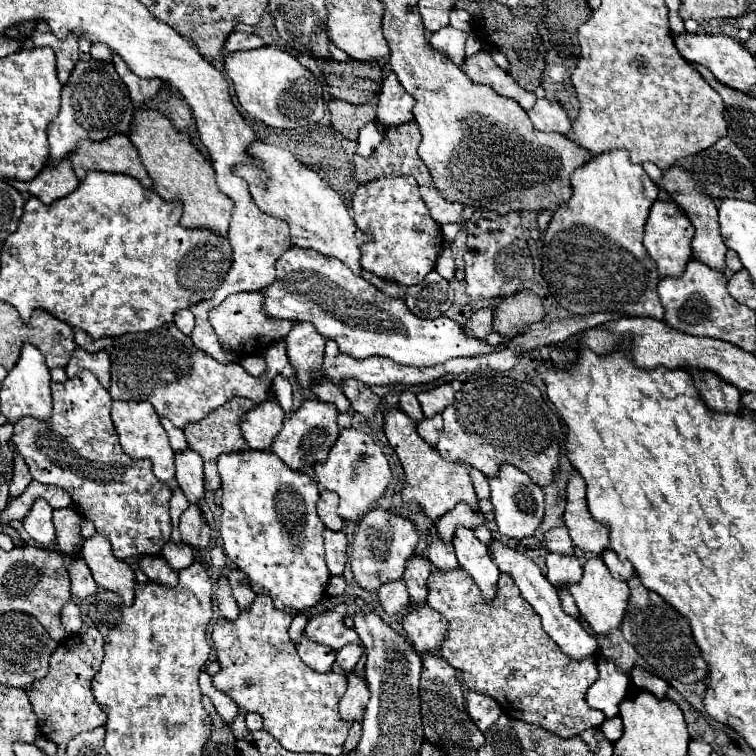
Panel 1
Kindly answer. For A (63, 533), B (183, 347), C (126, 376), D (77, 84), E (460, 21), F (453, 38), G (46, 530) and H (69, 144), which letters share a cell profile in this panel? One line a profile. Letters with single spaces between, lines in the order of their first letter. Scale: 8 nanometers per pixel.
A
B C
D H
E
F
G

